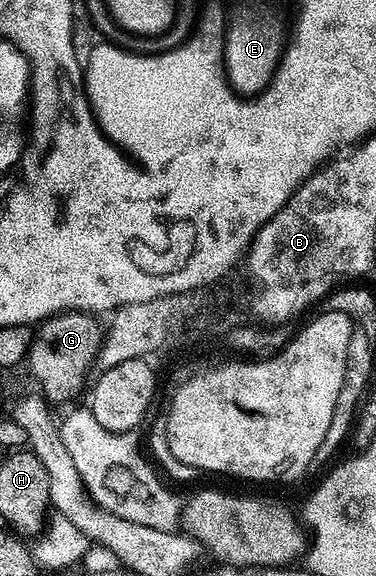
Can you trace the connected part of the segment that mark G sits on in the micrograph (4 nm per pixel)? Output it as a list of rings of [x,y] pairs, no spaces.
[[[59,312],[57,316],[49,316],[35,329],[26,369],[36,379],[36,384],[40,387],[37,388],[39,395],[49,405],[71,405],[71,400],[83,390],[84,383],[85,388],[89,383],[96,357],[100,354],[100,345],[104,343],[105,329],[96,320],[99,319],[90,312]]]

